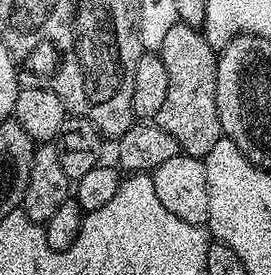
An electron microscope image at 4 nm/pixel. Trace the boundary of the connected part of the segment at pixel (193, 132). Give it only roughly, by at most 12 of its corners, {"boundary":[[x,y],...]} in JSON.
{"boundary":[[180,22],[164,40],[153,122],[204,158],[223,136],[216,49]]}

